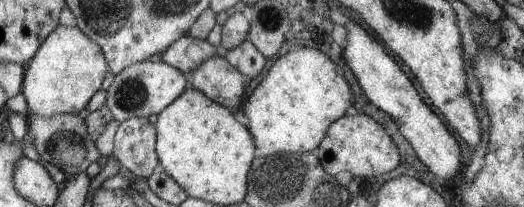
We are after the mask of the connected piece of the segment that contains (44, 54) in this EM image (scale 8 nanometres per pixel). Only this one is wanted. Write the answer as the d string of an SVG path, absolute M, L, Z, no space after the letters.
M59 25L43 41L39 51L24 66L21 92L31 113L49 118L58 114L78 114L87 105L106 79L106 55L77 26Z

